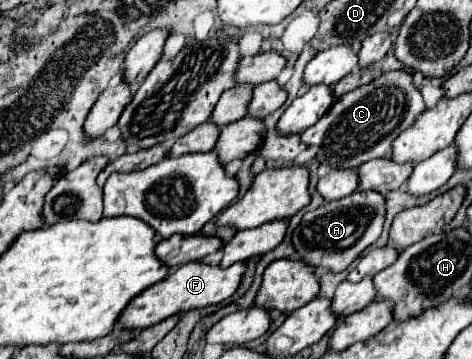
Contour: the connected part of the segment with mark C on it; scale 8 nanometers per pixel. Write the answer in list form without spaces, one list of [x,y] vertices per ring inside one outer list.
[[[405,69],[389,71],[369,85],[339,97],[315,125],[301,133],[301,141],[305,145],[319,145],[321,163],[331,163],[335,169],[357,169],[369,159],[391,157],[391,143],[423,109],[425,103],[413,85],[413,75]]]

